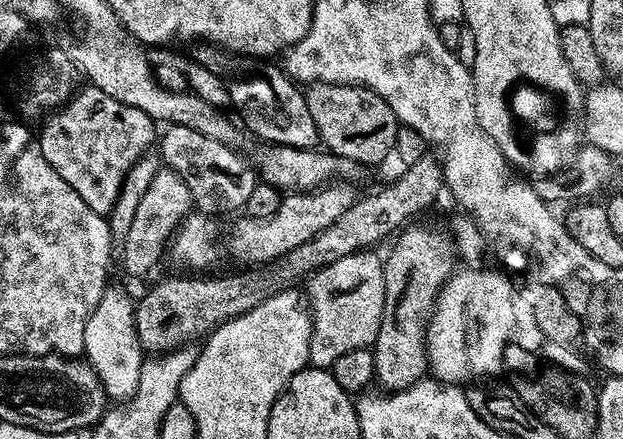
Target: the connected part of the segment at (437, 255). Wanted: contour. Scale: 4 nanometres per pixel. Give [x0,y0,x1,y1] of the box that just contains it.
[373,224,456,393]

